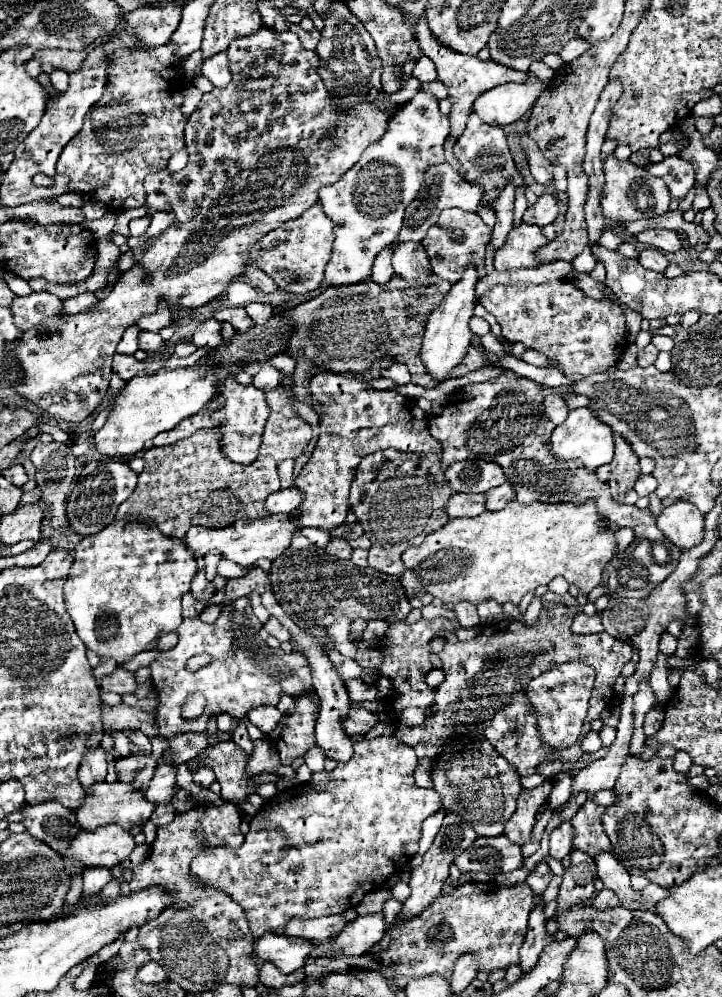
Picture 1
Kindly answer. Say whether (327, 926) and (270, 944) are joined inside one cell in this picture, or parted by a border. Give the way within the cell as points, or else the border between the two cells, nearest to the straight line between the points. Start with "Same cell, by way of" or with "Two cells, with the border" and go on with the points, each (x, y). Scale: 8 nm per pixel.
Two cells, with the border (282, 934), (291, 937), (302, 937), (316, 942)

